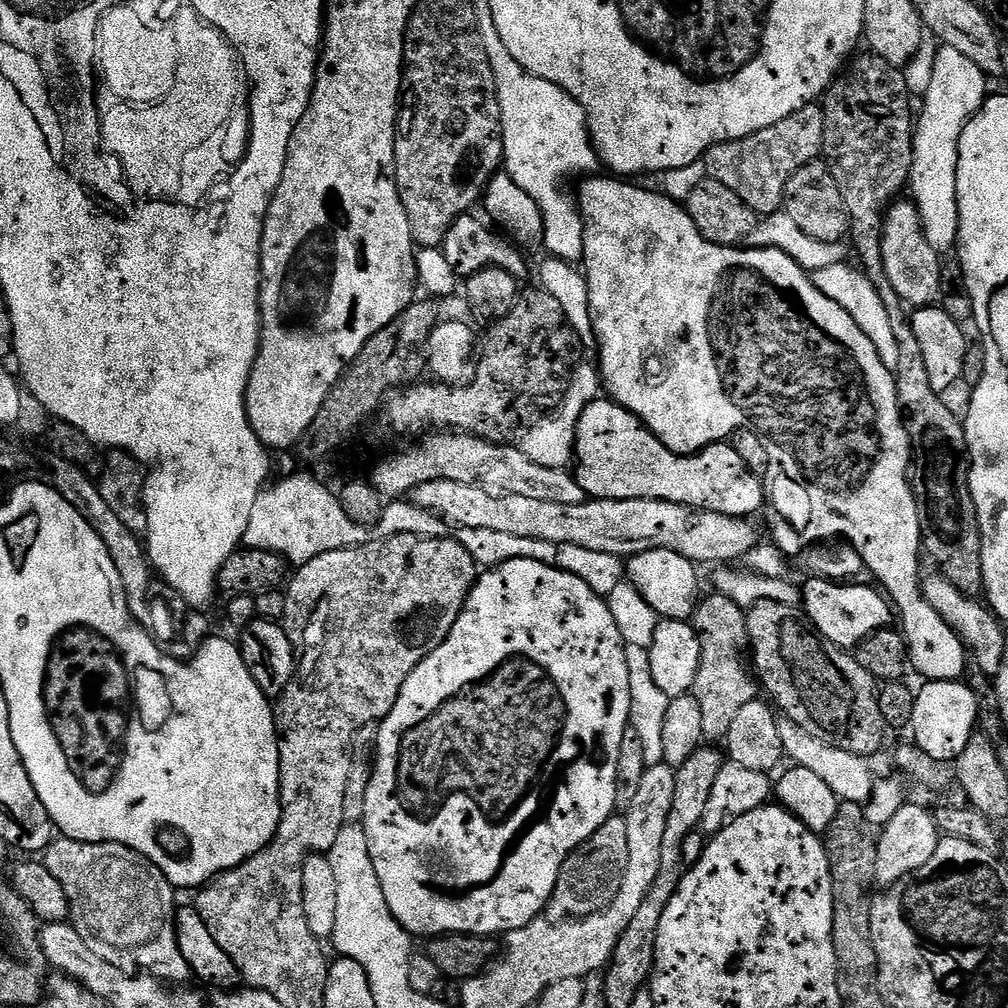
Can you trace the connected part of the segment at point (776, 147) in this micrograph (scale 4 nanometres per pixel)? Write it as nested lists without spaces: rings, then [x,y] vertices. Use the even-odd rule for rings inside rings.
[[[816,102],[808,104],[802,110],[790,114],[790,118],[782,118],[782,122],[774,122],[774,126],[766,126],[766,130],[758,130],[746,138],[728,140],[725,144],[715,144],[702,158],[708,171],[708,179],[722,182],[722,186],[734,190],[738,198],[742,198],[750,206],[750,210],[756,212],[757,217],[772,216],[783,209],[786,182],[790,182],[790,178],[794,178],[794,174],[798,174],[802,166],[821,159],[825,130],[826,118],[823,107]]]

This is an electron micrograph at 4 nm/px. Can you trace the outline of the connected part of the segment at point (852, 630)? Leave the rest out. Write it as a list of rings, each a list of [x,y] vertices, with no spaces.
[[[812,578],[802,588],[802,607],[812,625],[821,636],[845,650],[855,649],[877,628],[889,627],[894,620],[893,605],[875,587],[867,588],[862,583]]]

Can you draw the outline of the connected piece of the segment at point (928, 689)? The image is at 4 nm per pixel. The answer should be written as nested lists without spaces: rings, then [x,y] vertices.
[[[930,680],[921,683],[916,692],[914,714],[910,725],[911,739],[921,752],[937,765],[954,762],[972,736],[977,735],[980,722],[980,699],[967,683],[960,680]]]

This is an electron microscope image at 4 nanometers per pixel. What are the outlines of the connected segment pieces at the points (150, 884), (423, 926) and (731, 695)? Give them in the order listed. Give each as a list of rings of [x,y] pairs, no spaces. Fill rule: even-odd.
[[[67,838],[53,839],[52,845],[48,847],[48,851],[43,853],[42,863],[48,868],[50,874],[54,874],[54,878],[62,884],[62,890],[66,892],[68,899],[68,920],[72,925],[72,929],[78,934],[78,938],[82,938],[82,942],[86,942],[86,946],[98,954],[98,958],[102,958],[106,962],[110,962],[114,966],[125,970],[135,970],[140,974],[153,976],[154,979],[161,982],[167,982],[172,986],[180,986],[184,979],[189,979],[188,963],[178,950],[176,942],[176,910],[178,907],[177,889],[173,888],[169,880],[164,877],[162,870],[158,870],[158,866],[154,866],[145,856],[138,854],[132,848],[127,848],[125,844],[116,844],[113,840],[110,842],[82,842],[81,840],[70,840]]]
[[[514,558],[514,562],[502,562],[502,566],[498,566],[498,567],[497,567],[497,568],[490,568],[490,569],[487,569],[487,570],[484,570],[484,571],[481,571],[481,572],[480,572],[480,573],[479,573],[479,575],[477,575],[477,578],[476,578],[476,584],[475,584],[475,586],[474,586],[474,587],[472,587],[472,589],[471,589],[471,590],[470,590],[470,594],[469,594],[469,595],[468,595],[468,601],[466,601],[466,602],[465,602],[465,603],[464,603],[464,608],[463,608],[463,609],[462,609],[462,611],[460,611],[460,617],[459,617],[459,618],[458,618],[458,622],[454,622],[454,626],[453,626],[453,627],[452,627],[452,629],[451,629],[451,630],[450,630],[450,634],[449,634],[449,635],[448,635],[448,637],[447,637],[447,638],[446,638],[446,642],[442,642],[442,646],[438,646],[438,650],[434,650],[434,651],[433,651],[433,652],[431,652],[431,654],[429,654],[429,656],[427,656],[427,658],[426,658],[426,659],[425,659],[425,660],[423,660],[423,662],[421,662],[421,664],[420,664],[420,665],[418,665],[418,667],[416,667],[416,669],[415,669],[415,670],[413,670],[413,672],[412,672],[412,673],[410,673],[410,675],[408,675],[408,676],[407,676],[407,678],[406,678],[406,679],[405,679],[405,680],[404,680],[404,685],[403,685],[403,686],[402,686],[402,690],[401,690],[401,691],[400,691],[400,693],[399,693],[399,694],[398,694],[398,702],[394,702],[394,706],[393,706],[393,707],[392,707],[392,709],[391,709],[391,710],[390,710],[390,714],[389,714],[389,715],[388,715],[388,716],[386,716],[386,717],[384,717],[384,719],[383,719],[383,720],[381,720],[381,721],[379,721],[379,724],[378,724],[378,729],[379,729],[379,728],[380,728],[380,733],[378,733],[378,734],[377,734],[377,736],[376,736],[376,760],[375,760],[375,756],[374,756],[374,767],[373,767],[373,769],[372,769],[372,777],[371,777],[371,778],[370,778],[370,786],[369,786],[369,787],[368,787],[368,789],[367,789],[367,790],[366,790],[366,810],[365,810],[365,811],[364,811],[364,818],[363,818],[363,821],[362,821],[362,823],[363,823],[363,826],[364,826],[364,829],[365,829],[365,830],[366,830],[366,846],[370,846],[370,862],[374,862],[374,870],[375,870],[375,871],[376,871],[376,873],[377,873],[377,874],[378,874],[378,882],[379,882],[379,883],[380,883],[380,885],[381,885],[381,886],[382,886],[382,894],[386,894],[386,906],[390,906],[390,914],[394,914],[394,918],[395,918],[395,919],[396,919],[396,921],[398,921],[398,922],[399,922],[399,923],[400,923],[400,924],[401,924],[401,925],[402,925],[402,926],[403,926],[403,928],[404,928],[404,931],[405,931],[405,933],[408,933],[408,934],[411,934],[411,935],[412,935],[412,932],[413,932],[413,934],[414,934],[414,935],[416,935],[416,936],[424,936],[424,937],[423,937],[423,938],[435,938],[435,937],[438,937],[438,936],[450,936],[450,935],[453,935],[453,934],[455,934],[455,935],[457,935],[457,936],[486,936],[486,937],[489,937],[489,938],[500,938],[500,937],[503,937],[503,936],[504,936],[504,935],[505,935],[505,934],[507,934],[507,933],[510,933],[510,932],[513,932],[513,931],[514,931],[514,930],[518,930],[518,929],[519,929],[519,928],[521,928],[521,927],[522,927],[522,926],[526,926],[526,925],[527,925],[527,924],[529,924],[529,923],[530,923],[530,921],[532,921],[532,920],[534,920],[534,919],[537,919],[537,917],[539,917],[539,916],[540,916],[540,915],[541,915],[541,913],[543,913],[543,912],[544,912],[544,911],[545,911],[545,909],[547,909],[547,907],[548,907],[548,900],[549,900],[549,899],[550,899],[550,898],[551,898],[551,896],[552,896],[552,895],[553,895],[553,894],[554,894],[554,886],[555,886],[555,885],[556,885],[556,883],[557,883],[557,882],[558,882],[558,874],[559,874],[559,873],[560,873],[560,871],[561,871],[561,870],[562,870],[562,866],[563,866],[563,865],[564,865],[564,863],[565,863],[565,862],[566,862],[566,858],[567,858],[567,857],[568,857],[568,856],[569,856],[569,855],[570,855],[570,853],[571,853],[571,852],[572,852],[572,851],[574,851],[574,850],[575,850],[575,848],[576,848],[576,847],[578,847],[578,845],[580,845],[580,844],[584,844],[584,843],[586,843],[586,842],[587,842],[587,840],[589,840],[589,838],[591,838],[591,836],[592,836],[592,835],[593,835],[593,834],[594,834],[594,830],[598,830],[598,826],[602,826],[602,822],[606,822],[606,821],[607,821],[607,820],[608,820],[608,819],[610,819],[610,818],[611,818],[611,816],[613,816],[613,814],[614,814],[614,813],[615,813],[615,812],[616,812],[616,775],[617,775],[617,774],[618,774],[618,750],[622,750],[622,734],[623,734],[623,733],[624,733],[624,731],[625,731],[625,730],[626,730],[626,729],[627,729],[627,728],[628,728],[628,727],[629,727],[629,721],[628,721],[628,715],[629,715],[629,714],[630,714],[630,706],[631,706],[631,698],[630,698],[630,673],[629,673],[629,671],[628,671],[628,669],[627,669],[627,664],[626,664],[626,645],[625,645],[625,642],[624,642],[624,640],[623,640],[623,638],[622,638],[622,634],[620,634],[620,633],[619,633],[619,628],[618,628],[618,625],[617,625],[617,623],[616,623],[616,622],[614,622],[614,615],[613,615],[613,614],[612,614],[612,613],[611,613],[611,610],[610,610],[610,609],[609,609],[609,608],[608,608],[608,602],[607,602],[607,599],[605,599],[605,597],[603,597],[603,596],[599,596],[599,595],[598,595],[598,594],[594,594],[594,590],[590,590],[590,586],[586,586],[586,582],[582,582],[582,578],[574,578],[574,574],[566,574],[566,573],[565,573],[565,572],[563,572],[563,570],[562,570],[562,569],[560,569],[560,568],[557,568],[557,567],[555,567],[555,566],[553,566],[553,565],[550,565],[550,564],[543,564],[543,563],[542,563],[542,562],[534,562],[534,561],[533,561],[533,560],[531,560],[531,559],[530,559],[530,558]]]
[[[709,595],[705,600],[701,599],[695,609],[694,627],[700,639],[700,665],[692,692],[698,698],[698,704],[702,706],[705,741],[720,742],[727,737],[730,722],[734,722],[734,717],[742,711],[742,706],[757,699],[758,684],[746,663],[746,649],[750,641],[745,609],[728,597]]]

